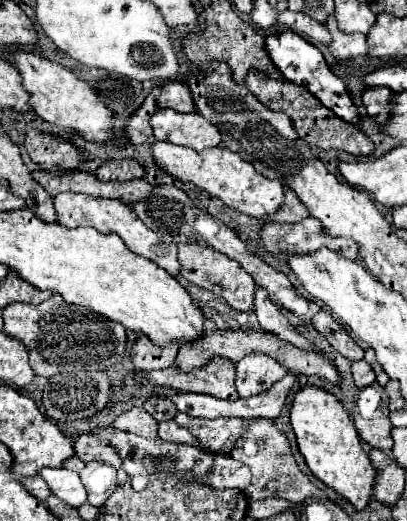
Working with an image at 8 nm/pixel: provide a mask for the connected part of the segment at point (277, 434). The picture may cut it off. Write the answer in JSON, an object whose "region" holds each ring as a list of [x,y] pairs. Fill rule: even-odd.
{"region":[[[259,418],[250,421],[250,427],[244,433],[250,434],[250,437],[244,439],[240,436],[236,445],[230,451],[230,455],[238,461],[242,461],[244,465],[250,467],[252,471],[252,483],[250,487],[244,491],[244,495],[252,501],[256,499],[266,499],[266,497],[278,497],[278,499],[286,499],[292,505],[300,505],[310,497],[326,497],[322,489],[318,489],[316,485],[310,483],[310,479],[298,469],[292,451],[290,451],[290,443],[286,439],[286,435],[274,425],[274,421],[270,419]],[[256,444],[256,447],[250,445]]]}

